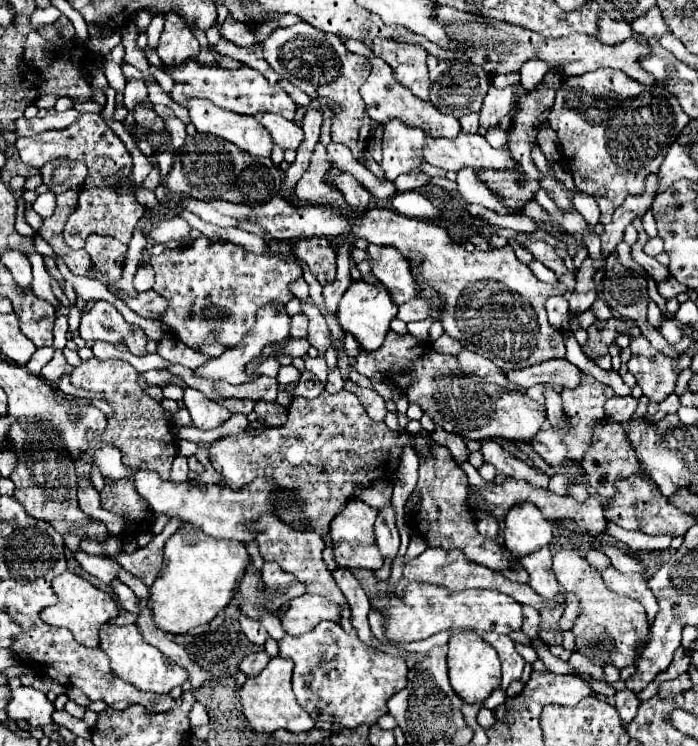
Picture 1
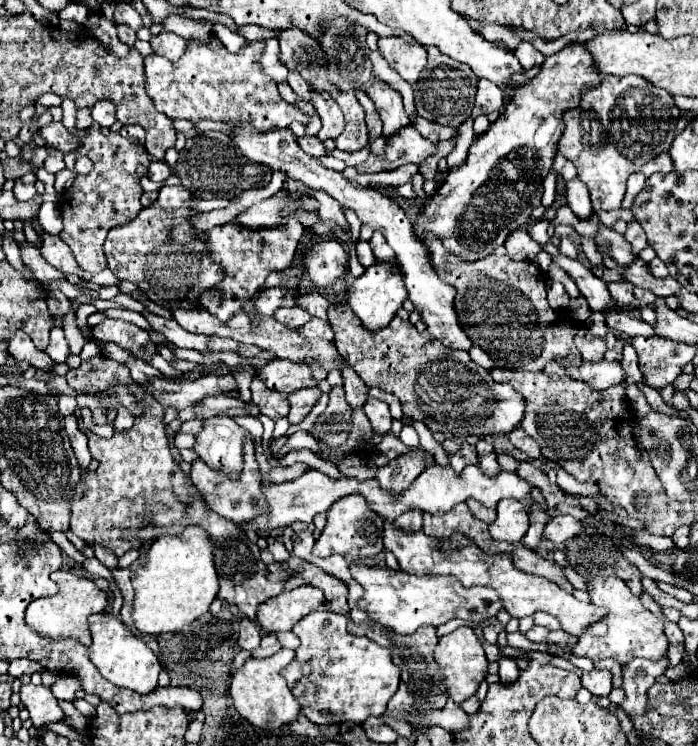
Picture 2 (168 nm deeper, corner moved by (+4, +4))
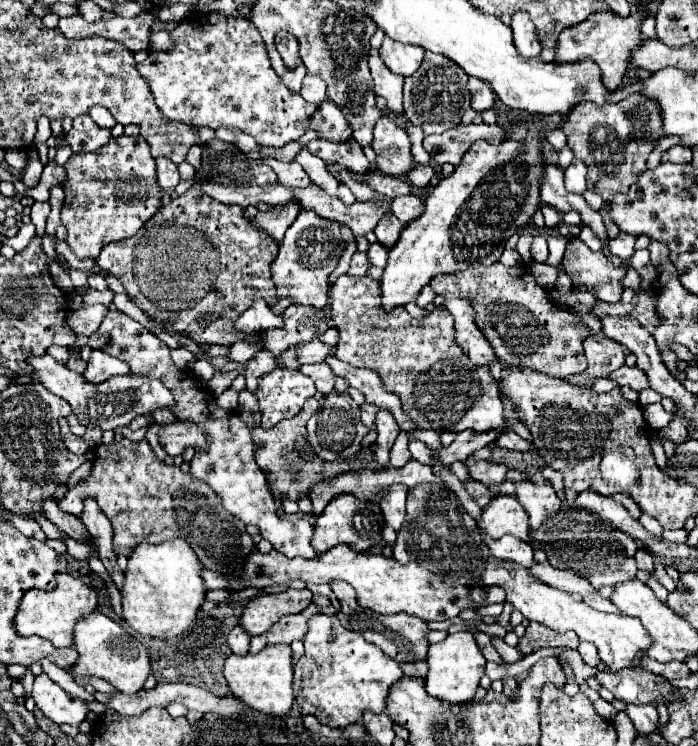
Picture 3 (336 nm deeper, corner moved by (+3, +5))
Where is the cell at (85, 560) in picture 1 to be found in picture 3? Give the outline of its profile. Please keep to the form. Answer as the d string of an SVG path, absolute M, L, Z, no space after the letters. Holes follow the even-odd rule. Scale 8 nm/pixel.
M4 509L4 521L10 521L22 535L26 535L26 537L34 537L34 539L38 539L38 541L46 541L46 535L44 535L44 531L40 529L40 525L34 521L34 519L30 519L30 517L20 517L20 515L14 515L14 513L8 513L6 509Z

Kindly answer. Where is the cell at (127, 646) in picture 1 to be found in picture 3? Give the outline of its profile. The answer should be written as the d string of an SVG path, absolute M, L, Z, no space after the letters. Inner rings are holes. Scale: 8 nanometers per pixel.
M98 611L86 615L76 623L74 647L78 651L78 661L72 667L74 675L104 679L110 685L114 685L120 693L138 693L144 687L146 677L150 675L150 659L146 647L134 635L130 635L120 623L108 619Z

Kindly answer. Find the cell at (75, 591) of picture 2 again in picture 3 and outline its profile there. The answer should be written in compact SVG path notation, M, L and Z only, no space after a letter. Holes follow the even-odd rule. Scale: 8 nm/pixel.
M56 575L56 587L52 591L40 591L40 589L30 589L24 593L18 605L18 613L14 617L16 631L20 631L22 637L38 635L48 639L54 647L72 647L72 633L78 617L92 613L98 603L96 591L86 587L82 581L70 577L70 575Z

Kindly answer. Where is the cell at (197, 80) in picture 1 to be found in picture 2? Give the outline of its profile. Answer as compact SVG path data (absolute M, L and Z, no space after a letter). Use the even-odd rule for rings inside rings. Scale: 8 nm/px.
M211 36L207 42L189 40L185 54L177 62L151 54L145 58L147 94L153 98L155 108L171 120L245 120L259 132L289 128L293 120L307 124L309 116L287 104L281 98L277 84L259 70L261 50L263 42L251 42L237 54L229 54L225 46L219 44L215 36Z

